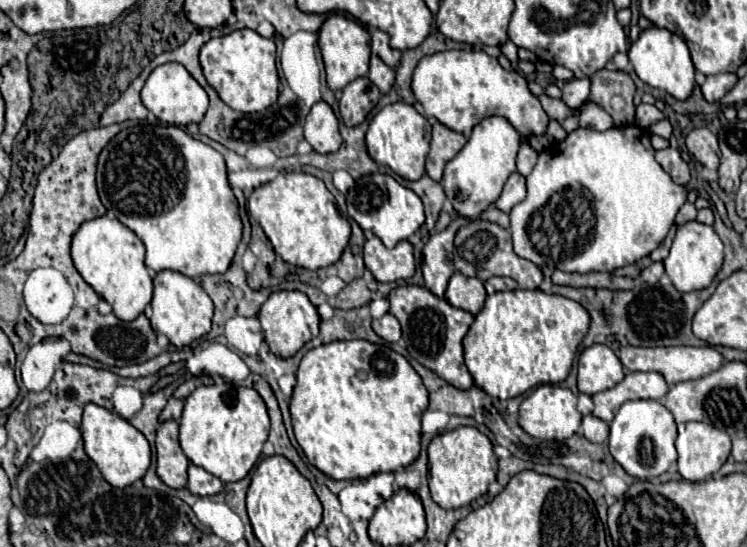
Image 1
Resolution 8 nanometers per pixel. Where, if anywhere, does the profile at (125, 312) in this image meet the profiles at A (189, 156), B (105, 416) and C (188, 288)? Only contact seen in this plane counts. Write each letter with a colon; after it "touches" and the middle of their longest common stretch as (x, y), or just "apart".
A: touches (136, 235)
B: apart
C: touches (152, 291)

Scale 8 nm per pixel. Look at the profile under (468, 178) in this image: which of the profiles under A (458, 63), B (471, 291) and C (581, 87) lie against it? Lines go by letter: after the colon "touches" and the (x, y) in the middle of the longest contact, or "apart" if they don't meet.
A: touches (499, 116)
B: apart
C: apart

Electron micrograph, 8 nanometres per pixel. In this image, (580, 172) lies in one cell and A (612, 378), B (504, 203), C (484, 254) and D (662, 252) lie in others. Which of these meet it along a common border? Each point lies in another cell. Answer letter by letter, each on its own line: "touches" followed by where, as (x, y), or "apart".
A: apart
B: touches (523, 199)
C: touches (518, 254)
D: touches (663, 239)

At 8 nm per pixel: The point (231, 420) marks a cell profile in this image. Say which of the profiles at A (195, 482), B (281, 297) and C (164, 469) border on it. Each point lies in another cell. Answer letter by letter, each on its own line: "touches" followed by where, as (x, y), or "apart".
A: touches (208, 472)
B: apart
C: touches (180, 445)

